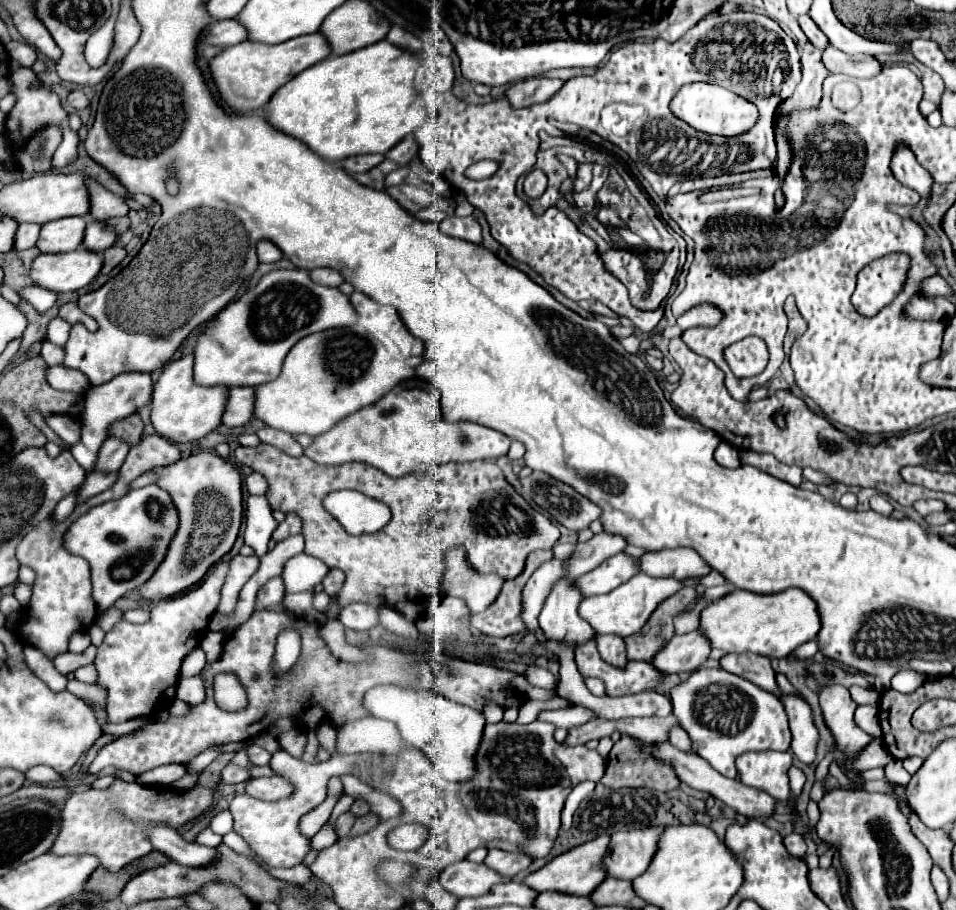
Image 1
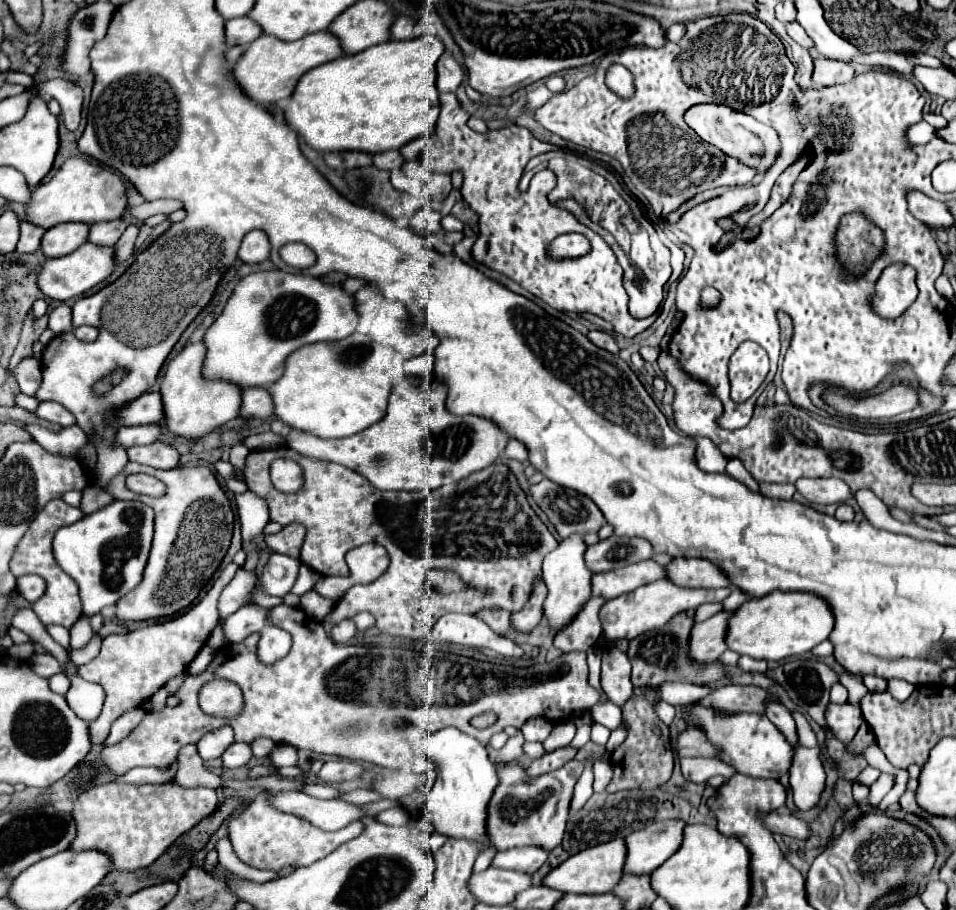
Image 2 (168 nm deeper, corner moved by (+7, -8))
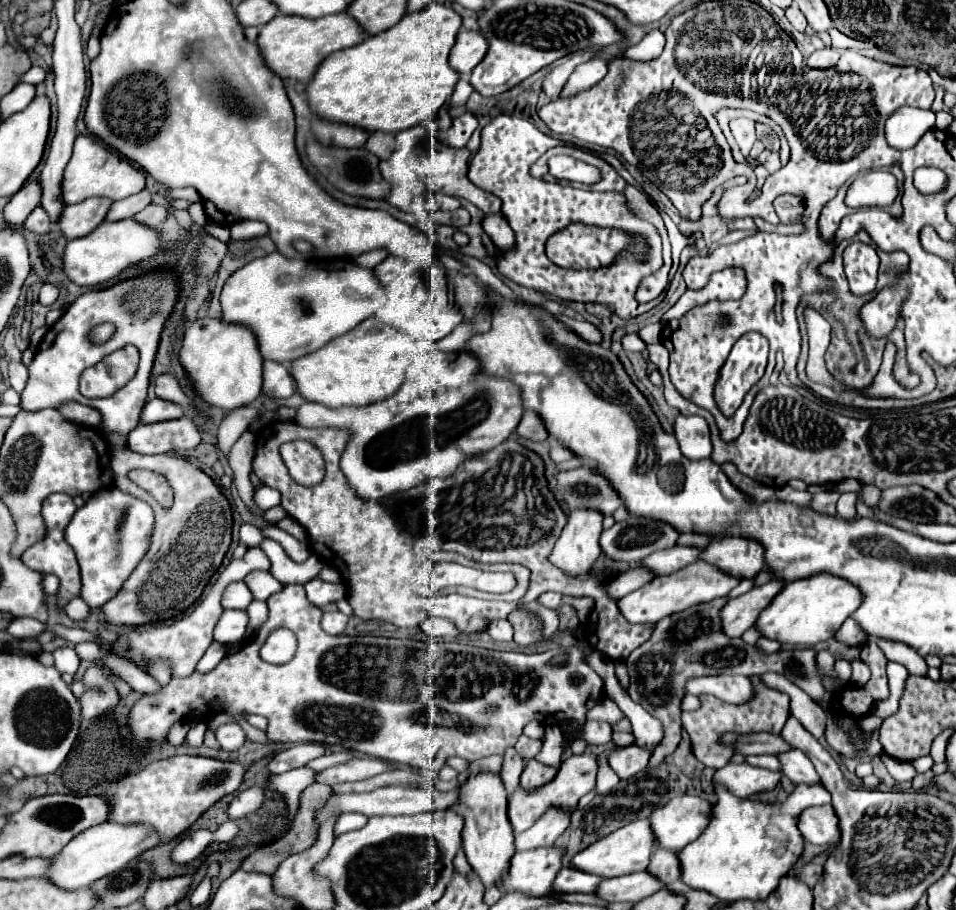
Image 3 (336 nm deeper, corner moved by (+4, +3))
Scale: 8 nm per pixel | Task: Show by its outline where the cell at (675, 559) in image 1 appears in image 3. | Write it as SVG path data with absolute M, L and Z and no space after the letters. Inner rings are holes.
M737 537L713 539L701 551L699 559L739 579L745 579L745 577L751 579L765 567L761 545L753 543L751 539L737 539Z

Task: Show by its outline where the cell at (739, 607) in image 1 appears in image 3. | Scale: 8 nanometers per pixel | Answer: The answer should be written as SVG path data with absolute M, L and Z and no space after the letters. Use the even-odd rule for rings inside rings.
M817 573L807 579L785 583L785 587L773 597L773 601L761 611L755 627L761 637L775 639L787 645L815 645L833 637L833 631L861 605L861 593L855 585L849 585L841 577L829 573Z

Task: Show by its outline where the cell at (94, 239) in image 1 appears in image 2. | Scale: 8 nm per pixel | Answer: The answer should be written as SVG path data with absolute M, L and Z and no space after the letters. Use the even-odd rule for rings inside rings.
M72 156L64 162L64 166L56 172L56 176L50 182L40 184L32 190L32 202L26 206L26 214L28 222L42 226L46 230L62 222L92 224L88 240L100 246L114 246L126 230L126 226L130 224L126 216L122 216L126 212L126 206L128 188L116 170L102 164L94 164L82 156Z

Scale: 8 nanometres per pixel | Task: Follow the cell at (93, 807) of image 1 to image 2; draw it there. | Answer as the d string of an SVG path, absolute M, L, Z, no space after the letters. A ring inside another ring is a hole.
M178 782L168 784L104 784L92 786L74 802L72 816L78 824L72 850L96 848L110 854L116 870L138 870L150 866L182 834L210 816L218 806L212 788L182 788Z

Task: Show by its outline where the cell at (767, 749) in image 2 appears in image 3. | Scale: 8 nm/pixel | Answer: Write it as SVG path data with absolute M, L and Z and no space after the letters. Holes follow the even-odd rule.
M791 747L785 753L777 755L781 763L781 773L787 775L793 783L815 783L819 781L819 775L813 769L813 763L807 759L807 755L795 747Z

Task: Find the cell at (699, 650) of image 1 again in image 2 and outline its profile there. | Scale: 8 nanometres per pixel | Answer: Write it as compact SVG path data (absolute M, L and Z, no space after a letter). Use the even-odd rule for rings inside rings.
M718 612L712 618L698 622L690 636L690 654L696 662L712 662L720 658L726 646L726 622L734 612Z

